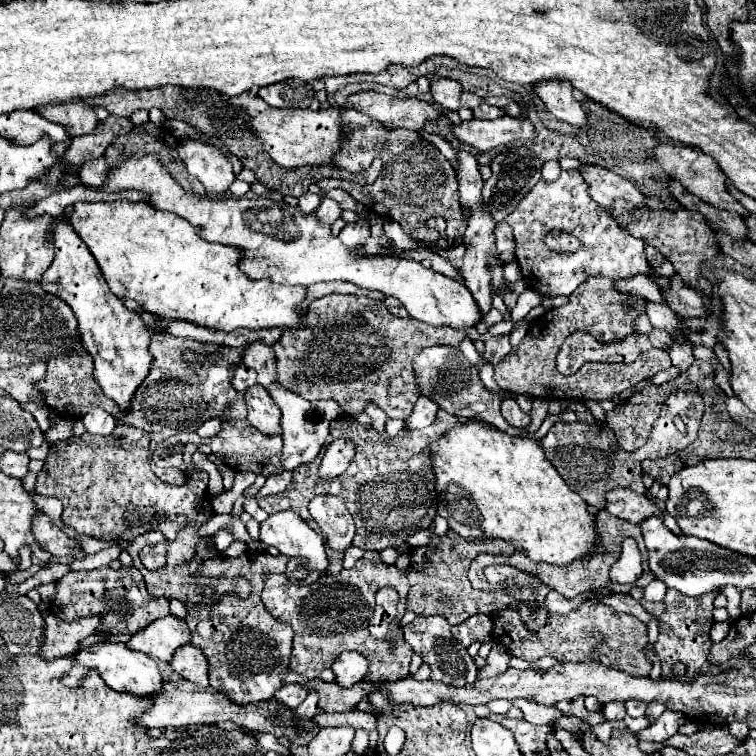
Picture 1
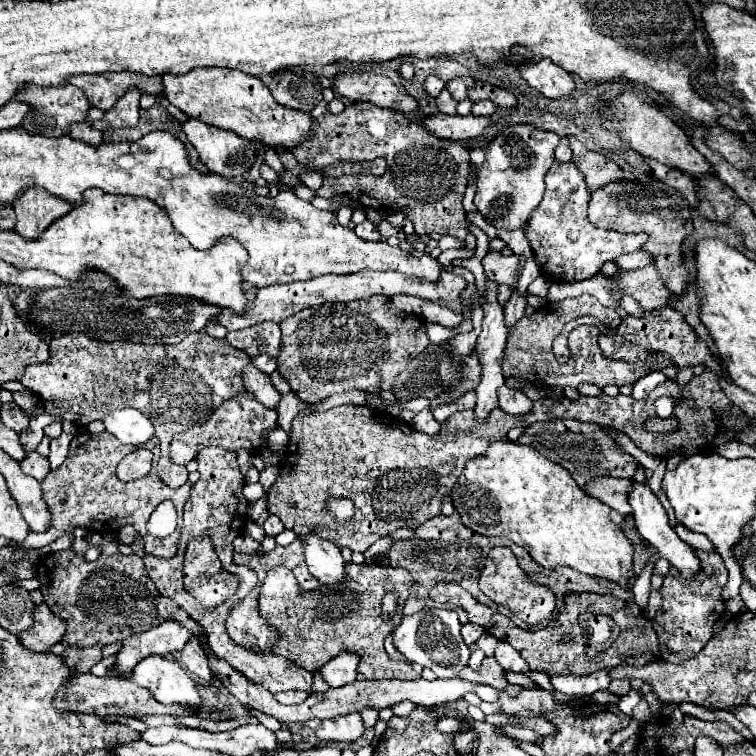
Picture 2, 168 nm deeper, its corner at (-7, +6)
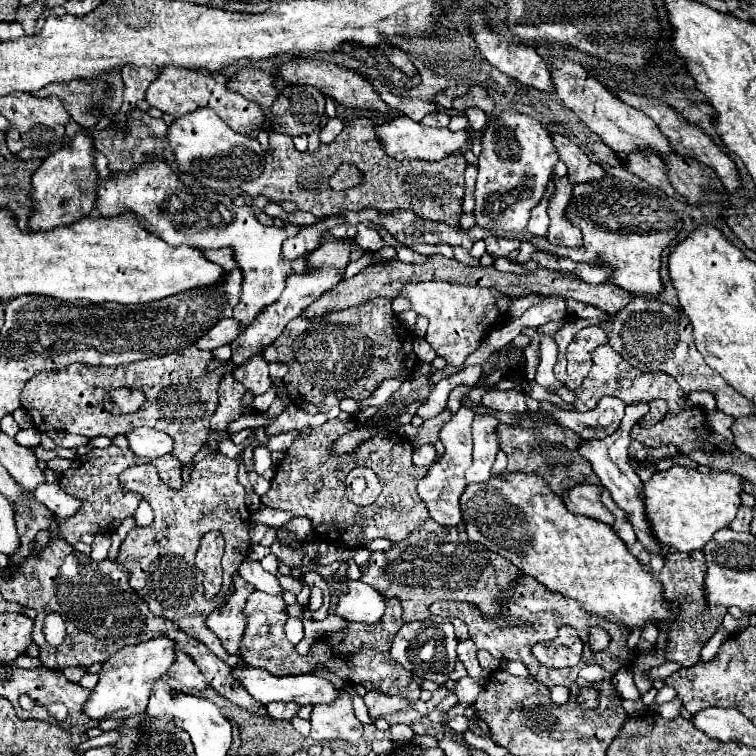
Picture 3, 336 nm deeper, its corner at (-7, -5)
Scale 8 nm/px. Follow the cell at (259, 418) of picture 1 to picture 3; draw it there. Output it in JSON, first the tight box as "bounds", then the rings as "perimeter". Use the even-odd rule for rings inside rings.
{"bounds":[233,356,271,396],"perimeter":[[[253,356],[253,360],[245,360],[245,364],[235,366],[233,376],[249,392],[255,392],[255,396],[259,396],[271,388],[269,364],[263,360],[263,356]]]}

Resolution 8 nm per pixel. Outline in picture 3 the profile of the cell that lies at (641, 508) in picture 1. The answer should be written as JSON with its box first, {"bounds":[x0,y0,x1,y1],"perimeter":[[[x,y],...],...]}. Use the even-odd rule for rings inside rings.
{"bounds":[561,484,613,526],"perimeter":[[[577,484],[571,488],[571,492],[563,492],[561,500],[569,512],[579,516],[589,516],[593,520],[601,520],[609,526],[613,526],[613,514],[601,504],[601,486],[595,484]]]}

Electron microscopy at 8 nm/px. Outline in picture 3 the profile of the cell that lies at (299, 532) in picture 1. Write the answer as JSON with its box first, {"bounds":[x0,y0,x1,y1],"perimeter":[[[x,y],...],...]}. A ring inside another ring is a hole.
{"bounds":[327,578,385,624],"perimeter":[[[327,578],[327,586],[329,586],[329,590],[337,590],[337,592],[339,592],[339,604],[337,604],[335,614],[341,614],[341,616],[347,618],[349,622],[363,622],[363,624],[377,624],[377,622],[383,618],[383,614],[385,614],[385,598],[383,598],[379,592],[375,592],[375,588],[363,584],[361,580],[347,580],[347,578],[345,578],[345,580],[335,580],[335,578]],[[341,584],[347,584],[347,586],[349,586],[349,594],[341,594],[341,592],[339,592]]]}

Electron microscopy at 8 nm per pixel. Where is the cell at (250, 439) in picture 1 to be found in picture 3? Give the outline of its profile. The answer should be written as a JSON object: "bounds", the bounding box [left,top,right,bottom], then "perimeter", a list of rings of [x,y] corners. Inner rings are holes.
{"bounds":[207,376,245,450],"perimeter":[[[223,376],[221,384],[219,384],[219,404],[217,404],[217,410],[211,418],[211,434],[209,434],[209,440],[207,440],[207,446],[211,446],[213,450],[219,446],[215,436],[213,436],[213,430],[227,430],[227,424],[233,422],[237,416],[241,416],[241,412],[245,410],[241,398],[245,394],[245,388],[243,384],[239,384],[233,376]]]}

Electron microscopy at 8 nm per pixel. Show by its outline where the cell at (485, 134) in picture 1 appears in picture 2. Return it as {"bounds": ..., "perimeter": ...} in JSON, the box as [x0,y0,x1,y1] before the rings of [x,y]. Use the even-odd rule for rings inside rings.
{"bounds":[423,113,491,141],"perimeter":[[[437,113],[433,117],[423,119],[425,127],[441,139],[453,139],[453,141],[467,141],[475,139],[483,133],[485,127],[491,125],[491,117],[475,117],[475,115],[445,115]]]}

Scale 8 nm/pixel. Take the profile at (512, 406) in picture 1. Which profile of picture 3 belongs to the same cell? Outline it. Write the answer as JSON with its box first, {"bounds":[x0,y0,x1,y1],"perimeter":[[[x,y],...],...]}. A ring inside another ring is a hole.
{"bounds":[481,390,525,412],"perimeter":[[[489,390],[481,398],[483,406],[499,412],[525,412],[525,396],[517,390]]]}

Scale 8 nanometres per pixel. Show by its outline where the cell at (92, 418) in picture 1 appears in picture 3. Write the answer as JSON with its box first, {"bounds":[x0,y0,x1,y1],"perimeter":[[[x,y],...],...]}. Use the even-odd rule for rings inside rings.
{"bounds":[127,428,173,460],"perimeter":[[[135,428],[127,434],[127,440],[137,456],[149,460],[171,454],[173,450],[173,438],[155,428]]]}

